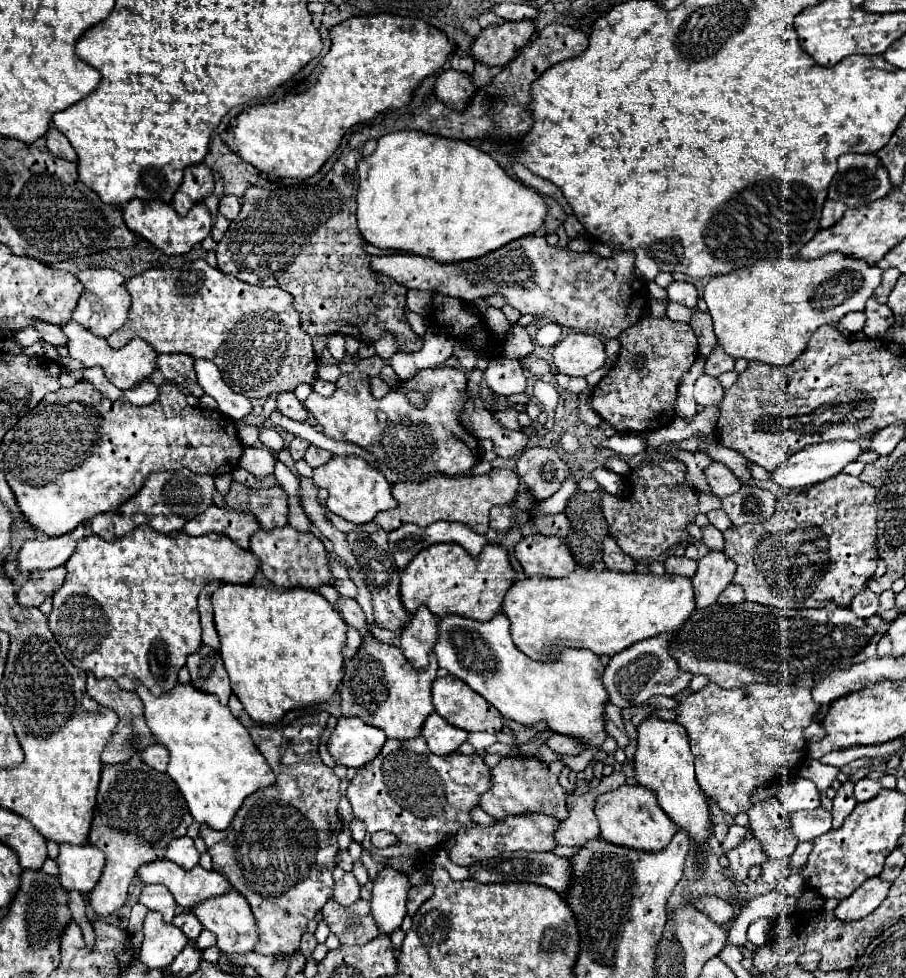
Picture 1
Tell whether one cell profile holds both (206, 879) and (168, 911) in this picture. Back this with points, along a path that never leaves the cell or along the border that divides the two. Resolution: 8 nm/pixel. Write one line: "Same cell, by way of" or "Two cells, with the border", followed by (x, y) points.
Two cells, with the border (146, 885), (164, 884), (169, 889), (169, 892), (171, 892), (171, 894), (173, 894), (173, 896), (175, 897), (176, 905)

